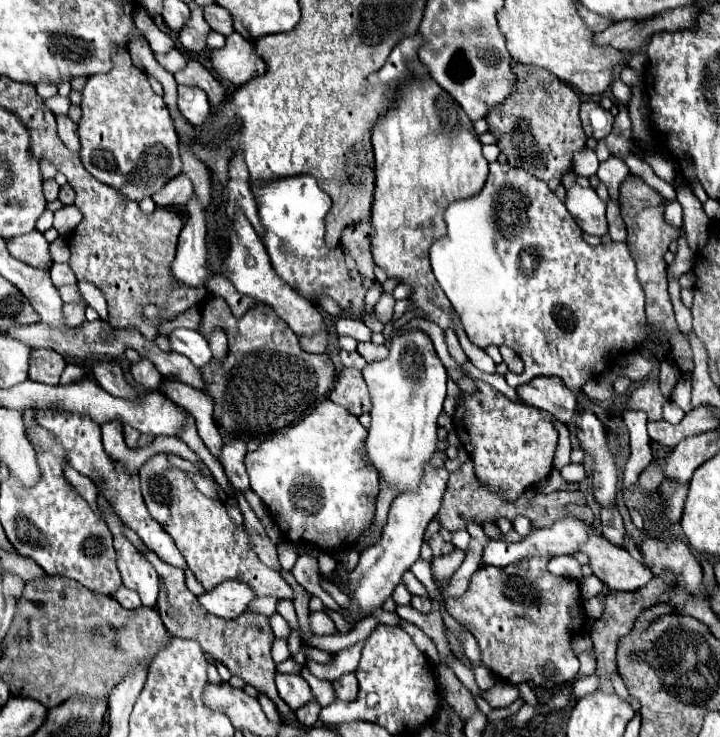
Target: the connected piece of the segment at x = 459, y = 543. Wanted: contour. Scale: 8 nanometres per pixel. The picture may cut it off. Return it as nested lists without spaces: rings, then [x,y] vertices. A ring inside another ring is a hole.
[[[458,529],[456,533],[452,533],[452,537],[454,537],[454,545],[456,545],[456,549],[468,553],[468,549],[470,549],[470,541],[472,541],[470,535],[468,535],[468,531],[466,531],[466,529]]]

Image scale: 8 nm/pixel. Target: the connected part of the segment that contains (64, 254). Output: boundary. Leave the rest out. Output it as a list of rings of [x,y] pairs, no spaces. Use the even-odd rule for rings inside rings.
[[[56,239],[54,243],[50,243],[50,257],[54,263],[68,263],[70,248],[64,239]]]

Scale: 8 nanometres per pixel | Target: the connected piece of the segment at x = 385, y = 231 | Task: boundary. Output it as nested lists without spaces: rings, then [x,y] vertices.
[[[410,37],[402,39],[392,53],[388,55],[386,63],[368,77],[370,85],[396,85],[396,99],[392,109],[382,115],[378,121],[374,133],[372,133],[372,145],[374,145],[374,173],[376,173],[376,187],[374,187],[374,201],[372,201],[372,227],[374,227],[374,239],[372,239],[372,255],[374,263],[384,269],[388,279],[398,279],[400,283],[406,283],[412,287],[410,301],[412,309],[418,311],[418,317],[436,323],[442,331],[456,329],[456,311],[452,309],[448,297],[436,283],[430,263],[428,263],[428,249],[434,241],[444,237],[446,225],[444,225],[444,211],[452,201],[468,199],[480,193],[484,187],[486,175],[488,175],[488,161],[482,155],[482,143],[472,127],[472,121],[468,115],[456,105],[456,101],[436,85],[430,77],[426,79],[410,79],[406,61],[414,59],[418,55],[418,49],[422,45],[422,37]]]

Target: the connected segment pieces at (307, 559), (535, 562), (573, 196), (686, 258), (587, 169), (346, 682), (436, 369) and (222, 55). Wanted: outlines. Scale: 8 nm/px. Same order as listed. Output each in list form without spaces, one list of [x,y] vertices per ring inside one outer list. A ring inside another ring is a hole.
[[[309,555],[298,557],[292,569],[296,581],[313,596],[318,597],[327,608],[340,611],[340,606],[320,587],[319,569],[317,559]]]
[[[530,557],[516,565],[508,565],[504,569],[500,567],[480,567],[472,579],[468,591],[458,599],[448,599],[448,613],[462,625],[470,629],[470,633],[476,637],[482,661],[484,665],[500,679],[506,679],[510,683],[526,683],[532,679],[536,685],[540,685],[542,677],[542,665],[544,661],[552,661],[556,665],[556,685],[562,685],[570,681],[578,669],[578,657],[572,653],[570,643],[572,637],[580,631],[580,625],[576,619],[570,617],[568,609],[580,603],[580,587],[576,581],[568,581],[566,577],[554,577],[546,569],[548,559],[542,557]]]
[[[574,185],[566,193],[566,209],[584,233],[602,237],[608,233],[606,203],[590,187]]]
[[[680,237],[676,257],[674,257],[674,261],[666,267],[666,275],[668,275],[668,279],[672,279],[672,277],[680,277],[682,273],[688,273],[692,267],[694,267],[694,253],[688,249],[686,239]]]
[[[586,147],[574,155],[574,173],[576,175],[590,177],[590,175],[596,175],[596,171],[598,171],[598,159],[592,149]]]
[[[354,673],[340,677],[338,681],[332,683],[332,687],[334,687],[334,693],[338,699],[342,699],[342,701],[354,701],[356,699],[356,675]]]
[[[406,331],[392,337],[388,359],[362,369],[370,391],[370,427],[364,439],[364,461],[378,471],[398,495],[416,491],[426,461],[436,453],[436,419],[446,399],[446,369],[424,331]]]
[[[238,33],[226,37],[226,45],[222,49],[214,49],[210,59],[216,75],[226,85],[234,87],[248,83],[268,69],[264,59],[254,51],[254,43],[248,43]]]

